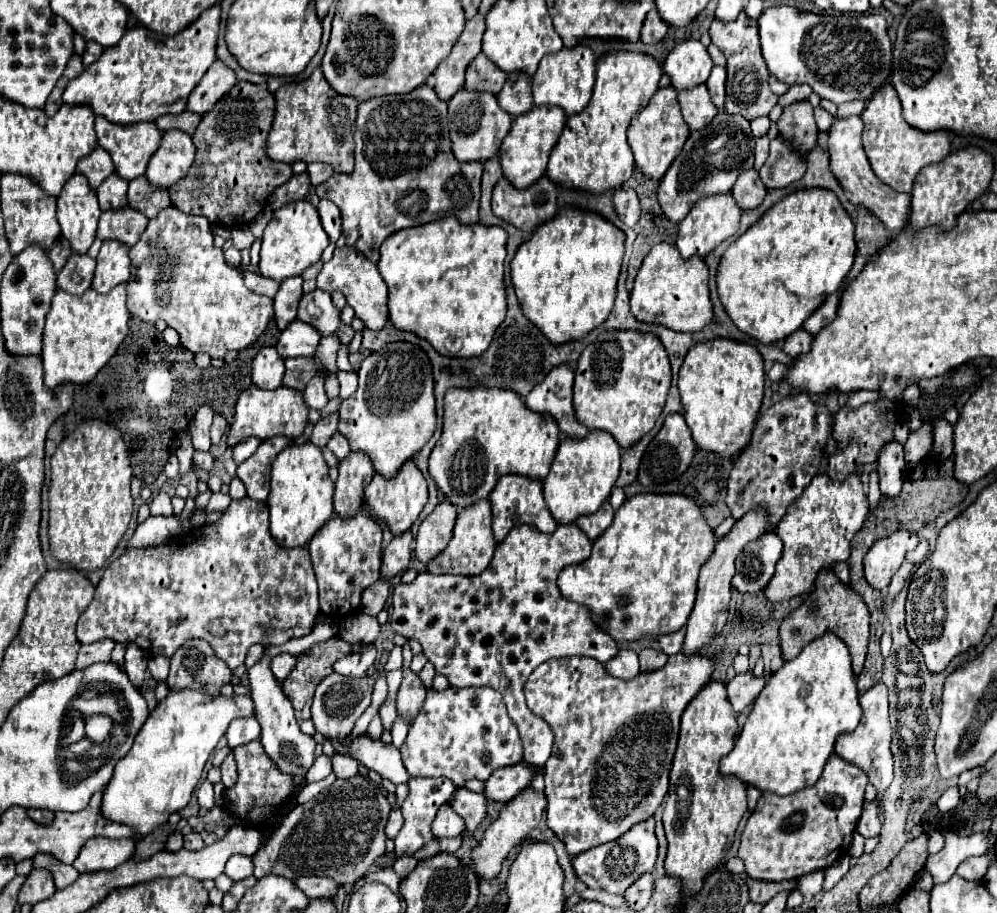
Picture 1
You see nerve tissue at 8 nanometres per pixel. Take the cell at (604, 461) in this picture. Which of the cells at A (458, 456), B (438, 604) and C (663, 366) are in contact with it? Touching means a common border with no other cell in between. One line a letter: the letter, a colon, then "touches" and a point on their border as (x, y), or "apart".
A: touches (553, 459)
B: touches (566, 523)
C: touches (609, 433)

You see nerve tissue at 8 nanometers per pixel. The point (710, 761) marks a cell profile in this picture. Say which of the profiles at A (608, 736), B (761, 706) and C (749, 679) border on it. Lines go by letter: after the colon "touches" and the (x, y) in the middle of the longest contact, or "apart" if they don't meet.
A: touches (678, 735)
B: touches (731, 774)
C: touches (729, 699)

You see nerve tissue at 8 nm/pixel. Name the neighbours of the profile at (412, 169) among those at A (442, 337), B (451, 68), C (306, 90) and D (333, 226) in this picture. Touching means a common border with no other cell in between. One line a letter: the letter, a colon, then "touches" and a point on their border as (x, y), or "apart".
A: touches (423, 224)
B: touches (436, 92)
C: touches (354, 143)
D: touches (339, 211)

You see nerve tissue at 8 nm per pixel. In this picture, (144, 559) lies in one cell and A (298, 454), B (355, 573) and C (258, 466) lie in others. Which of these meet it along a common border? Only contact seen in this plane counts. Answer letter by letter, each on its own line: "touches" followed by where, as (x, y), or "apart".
A: touches (274, 537)
B: touches (315, 578)
C: touches (256, 499)

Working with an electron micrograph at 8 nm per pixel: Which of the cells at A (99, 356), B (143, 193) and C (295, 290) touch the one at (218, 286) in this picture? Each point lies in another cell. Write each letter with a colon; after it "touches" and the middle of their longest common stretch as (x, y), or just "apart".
A: touches (126, 300)
B: touches (158, 211)
C: touches (272, 308)

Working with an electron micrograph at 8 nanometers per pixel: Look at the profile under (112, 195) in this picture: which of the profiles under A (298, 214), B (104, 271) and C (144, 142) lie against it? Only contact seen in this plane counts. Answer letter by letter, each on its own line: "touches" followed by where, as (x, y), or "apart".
A: apart
B: apart
C: touches (121, 176)

